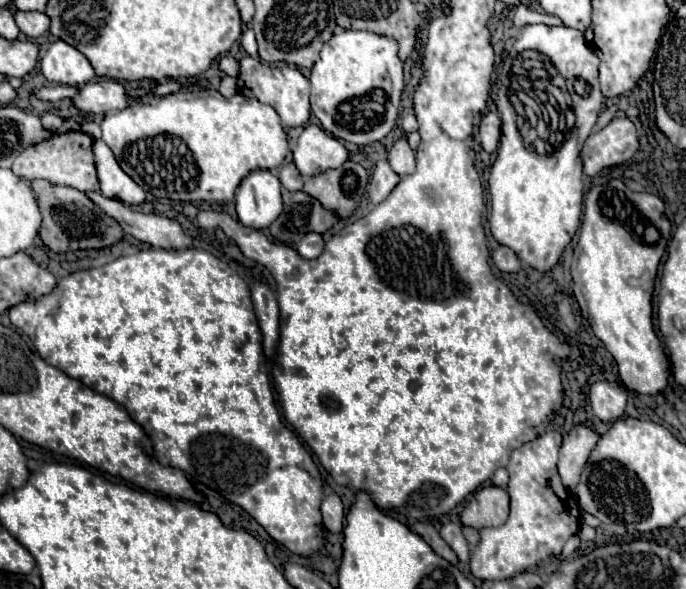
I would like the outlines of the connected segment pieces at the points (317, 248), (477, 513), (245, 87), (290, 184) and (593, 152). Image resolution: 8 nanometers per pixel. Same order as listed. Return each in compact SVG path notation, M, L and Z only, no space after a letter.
M310 232L308 236L304 236L304 238L300 240L300 244L298 244L296 250L298 250L298 254L304 256L304 258L316 258L316 256L320 256L322 248L324 248L322 236L316 234L316 232Z
M484 486L472 494L466 508L460 514L462 526L476 530L500 526L508 518L508 494L498 486Z
M242 58L240 60L240 74L238 74L238 92L246 94L246 96L254 96L256 100L270 104L284 126L288 128L298 128L304 126L310 118L310 102L308 102L308 94L310 94L310 82L306 76L302 76L300 70L296 70L296 66L266 66L258 60Z
M292 162L280 168L278 178L280 178L282 186L284 186L286 190L290 190L290 192L300 192L302 186L304 186L304 178L300 176L300 172L296 170L296 166L294 166Z
M614 118L602 130L590 134L582 150L586 176L596 176L604 168L622 164L638 150L636 128L628 118Z

